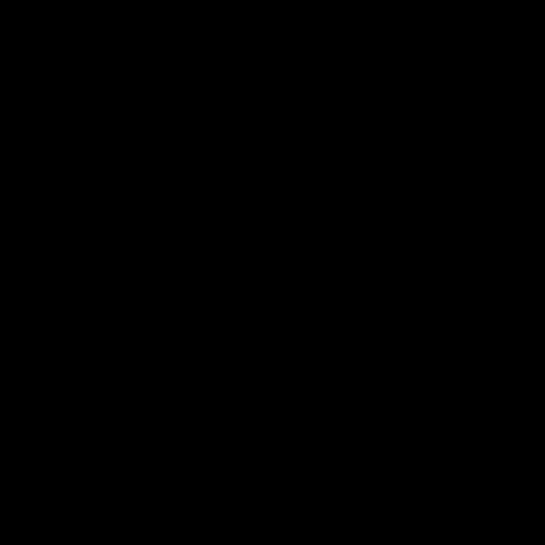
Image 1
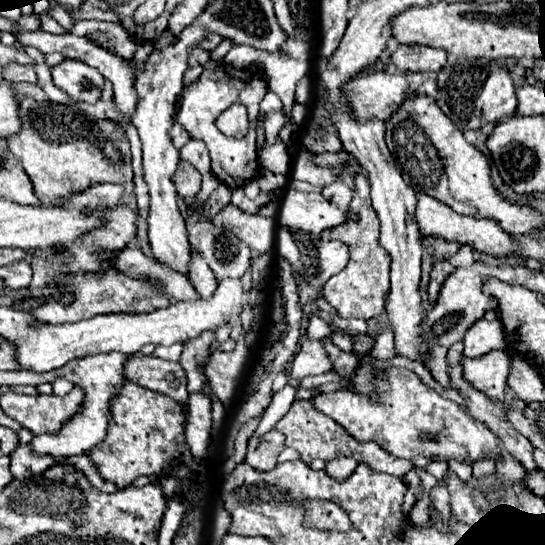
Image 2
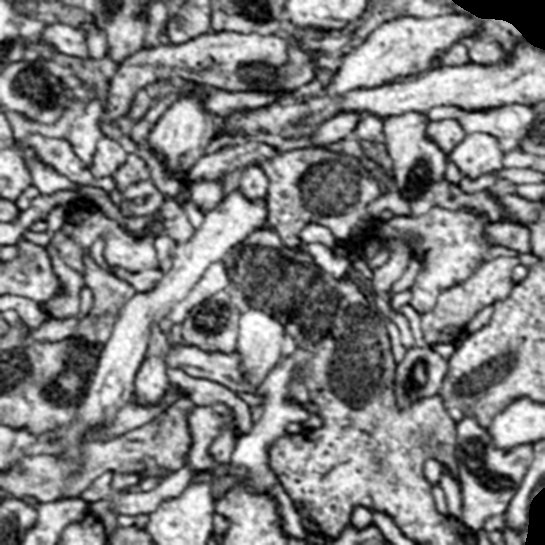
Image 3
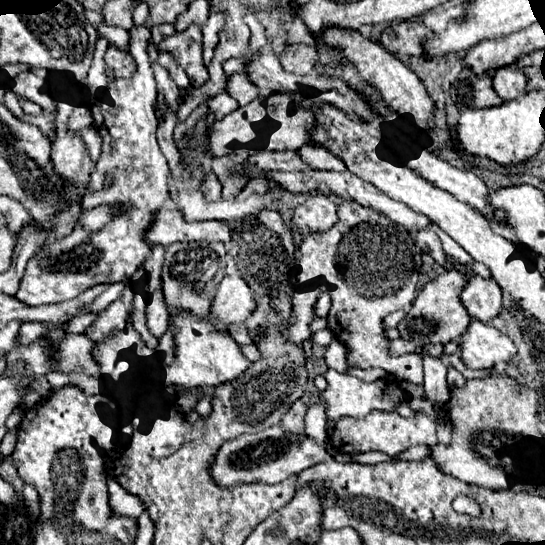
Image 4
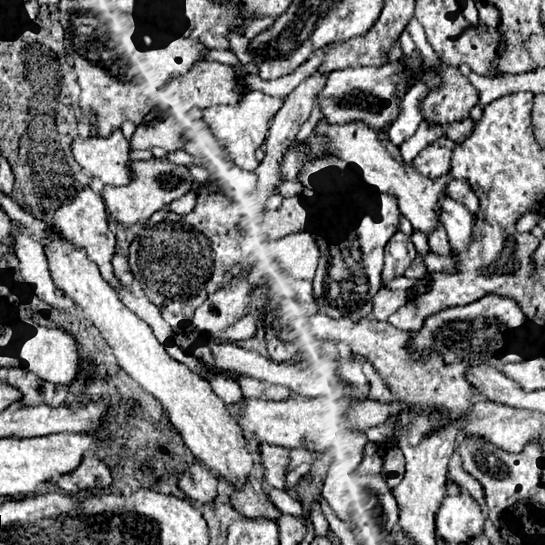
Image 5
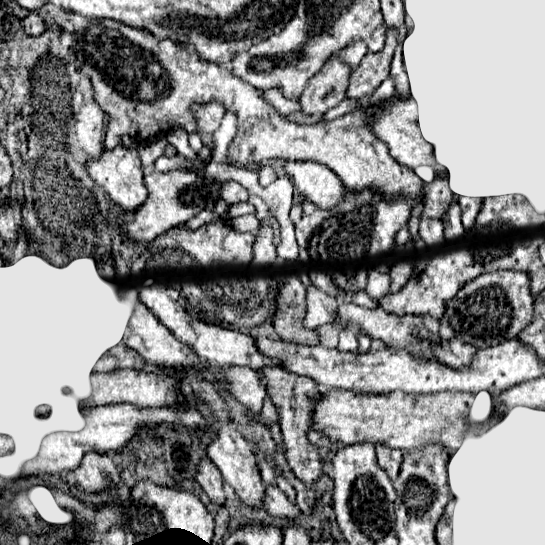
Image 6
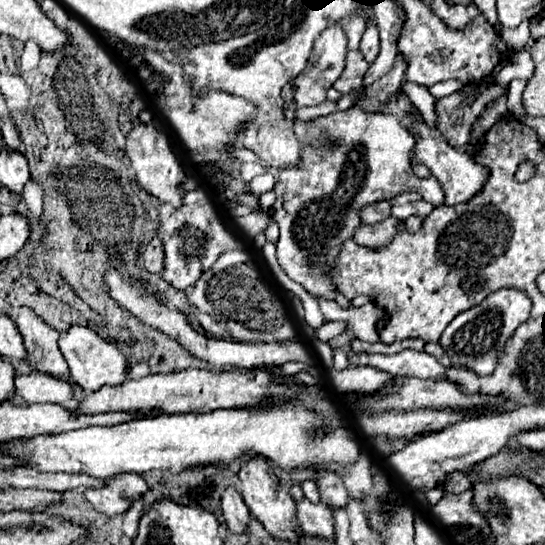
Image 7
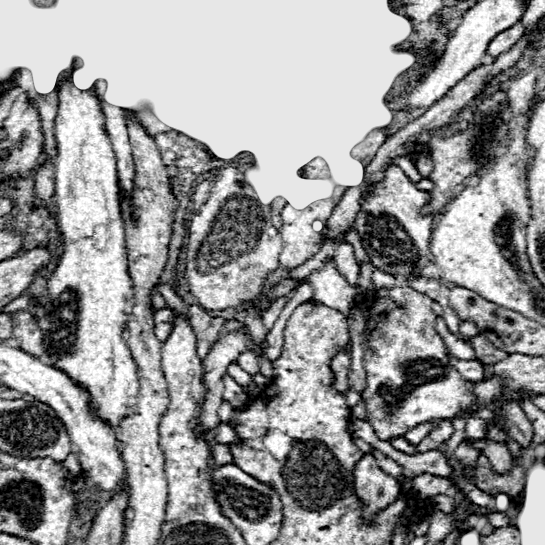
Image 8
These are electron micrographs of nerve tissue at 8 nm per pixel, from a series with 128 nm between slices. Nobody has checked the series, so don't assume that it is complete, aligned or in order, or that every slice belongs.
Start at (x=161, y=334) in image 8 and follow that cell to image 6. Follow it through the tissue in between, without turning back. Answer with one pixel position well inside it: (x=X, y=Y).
(x=293, y=396)

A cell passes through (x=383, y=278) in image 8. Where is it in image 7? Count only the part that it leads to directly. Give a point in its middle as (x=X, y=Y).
(x=251, y=170)

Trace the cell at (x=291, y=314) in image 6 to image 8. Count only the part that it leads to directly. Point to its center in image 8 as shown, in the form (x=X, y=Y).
(x=205, y=328)

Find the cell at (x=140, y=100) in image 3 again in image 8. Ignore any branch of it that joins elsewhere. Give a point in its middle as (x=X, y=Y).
(x=1, y=245)

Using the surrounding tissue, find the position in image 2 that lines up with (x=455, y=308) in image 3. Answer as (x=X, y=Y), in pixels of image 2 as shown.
(x=331, y=438)

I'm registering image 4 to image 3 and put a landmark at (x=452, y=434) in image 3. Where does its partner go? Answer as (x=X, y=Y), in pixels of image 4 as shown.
(x=270, y=514)

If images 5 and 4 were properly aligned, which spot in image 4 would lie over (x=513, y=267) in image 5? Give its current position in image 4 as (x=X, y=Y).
(x=40, y=342)

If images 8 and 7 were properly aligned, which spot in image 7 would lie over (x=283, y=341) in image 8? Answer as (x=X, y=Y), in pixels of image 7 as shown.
(x=323, y=279)

